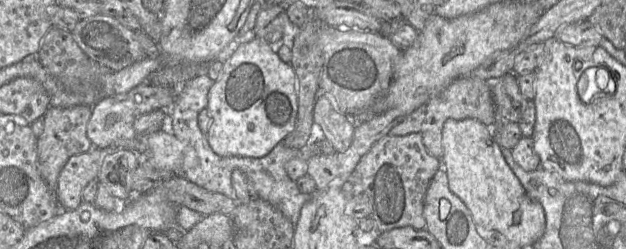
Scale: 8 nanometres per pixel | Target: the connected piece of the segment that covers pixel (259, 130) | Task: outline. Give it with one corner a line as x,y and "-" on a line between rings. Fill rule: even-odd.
255,36
239,44
223,62
220,77
209,89
207,109
211,116
207,141
216,154
264,157
295,129
298,110
295,72
279,58
274,46

